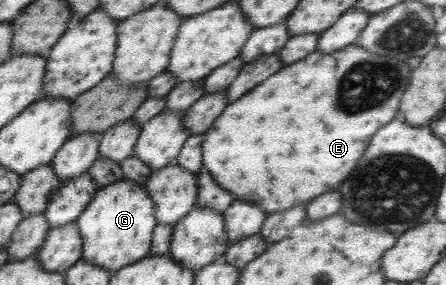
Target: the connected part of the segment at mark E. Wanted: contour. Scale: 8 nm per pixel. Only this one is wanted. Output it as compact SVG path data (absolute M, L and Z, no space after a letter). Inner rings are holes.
M358 43L347 45L338 51L332 53L320 53L314 51L310 55L306 55L304 59L285 65L278 70L274 75L267 77L262 83L253 87L248 93L244 93L238 101L228 104L223 112L215 119L215 123L203 134L203 141L201 144L202 151L202 166L208 169L208 173L212 175L212 179L224 189L233 200L248 201L258 205L262 211L266 213L278 213L290 207L296 207L300 203L308 203L314 197L328 193L328 191L336 191L340 187L340 183L352 173L352 167L356 167L356 161L364 156L364 151L368 147L368 141L377 133L380 127L387 125L394 120L394 116L400 111L400 100L406 86L410 82L412 76L412 68L408 61L398 61L394 57L378 57L366 51L364 47L360 47Z

